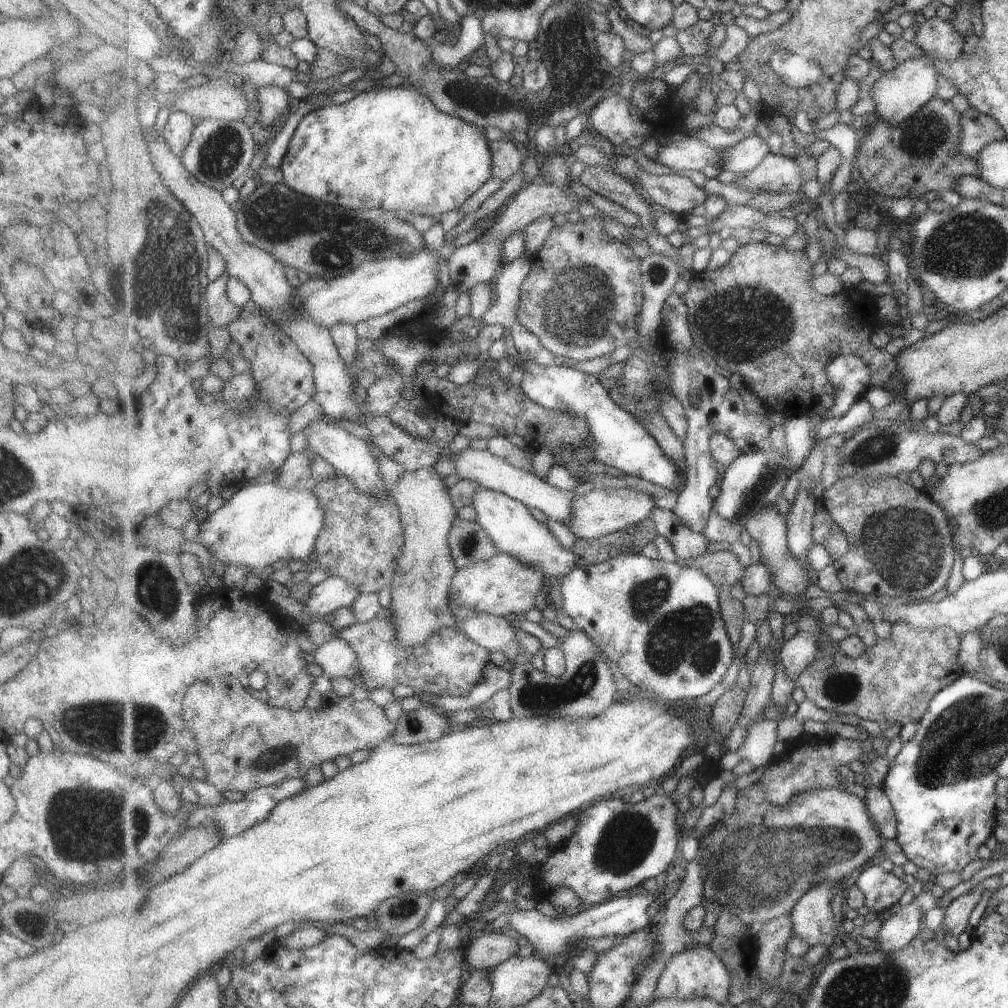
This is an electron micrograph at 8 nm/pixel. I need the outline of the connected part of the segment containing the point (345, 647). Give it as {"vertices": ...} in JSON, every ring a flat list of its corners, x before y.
{"vertices":[[333,638,320,646,311,657,321,667,323,675,333,678,350,678,358,681,361,660,355,648,340,638]]}

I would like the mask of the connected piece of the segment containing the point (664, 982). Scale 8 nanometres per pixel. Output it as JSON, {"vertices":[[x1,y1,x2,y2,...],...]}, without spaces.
{"vertices":[[700,944,690,946,684,952,673,956,660,977,656,996,658,999,707,997,713,1001,728,1003,730,988,732,988,732,978,726,964,722,962,722,957,718,956,710,946]]}

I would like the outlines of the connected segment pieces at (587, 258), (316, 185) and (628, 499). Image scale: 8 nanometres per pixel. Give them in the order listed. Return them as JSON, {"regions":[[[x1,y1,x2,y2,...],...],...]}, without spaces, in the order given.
{"regions":[[[600,211,597,215,582,217,576,223,558,225,542,250,533,256,532,272,524,281,518,318,558,357,586,362,598,356,610,356,618,348,634,346,639,340,646,293,642,259,626,242,618,240,606,230,606,217]],[[378,83,372,90,356,95,351,101,313,111,301,120,298,130,292,138,291,150,288,150,288,156,286,156,284,164,281,166,282,180,294,190,298,190,299,193,306,194,310,198,324,200,324,202,330,202,330,204,355,211,362,212,378,208,395,212,402,218,405,214,420,214,420,216,435,216,439,219,446,212,452,212,452,210,458,210,460,206,464,206,466,200,470,200,490,178,494,177,492,142,486,139,484,130,478,125,470,124,468,121,452,116,450,113,442,112,442,109,437,106,433,98,427,97,425,93,417,89,408,88,405,85,388,87]],[[597,488,584,496,577,496,573,502,574,514,569,522,569,528,577,540,599,539,612,533,618,533,629,526,650,519,657,509,656,499,648,493,631,488]]]}

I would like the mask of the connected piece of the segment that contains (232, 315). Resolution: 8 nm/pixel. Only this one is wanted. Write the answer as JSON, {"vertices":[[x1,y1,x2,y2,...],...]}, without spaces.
{"vertices":[[225,262,225,264,226,266,223,273,217,277,215,281,210,283,206,300,213,324,218,325,219,327,230,328,231,324,236,322,242,316,243,308,234,304,228,296,227,292,229,287,230,272,228,270,227,262]]}

